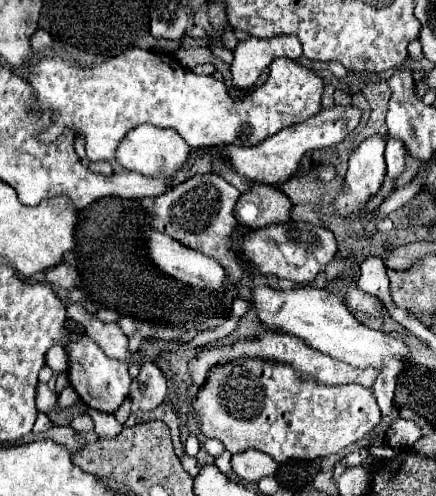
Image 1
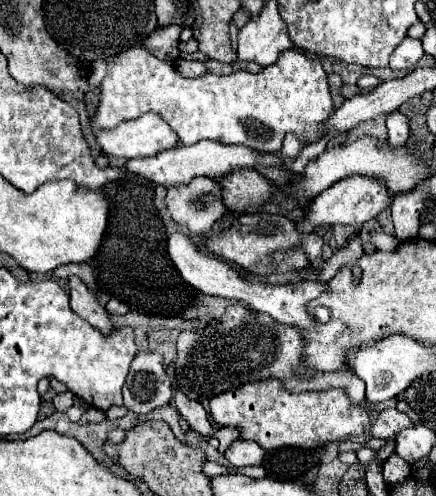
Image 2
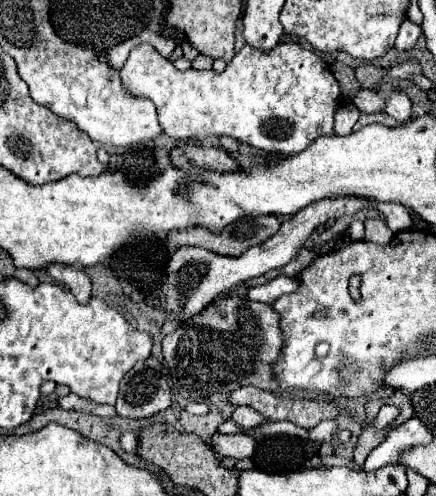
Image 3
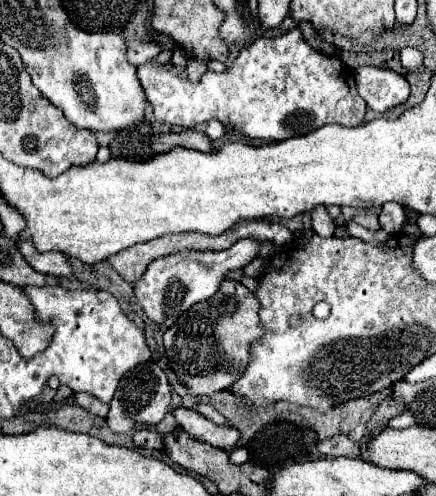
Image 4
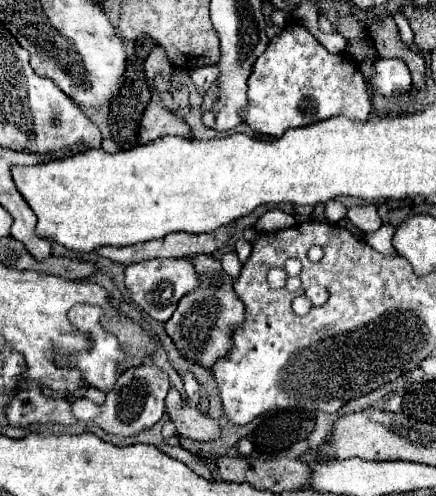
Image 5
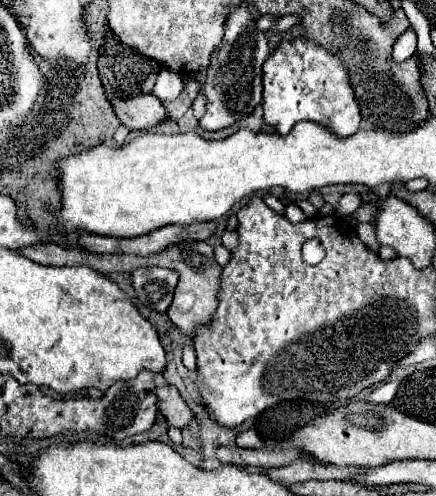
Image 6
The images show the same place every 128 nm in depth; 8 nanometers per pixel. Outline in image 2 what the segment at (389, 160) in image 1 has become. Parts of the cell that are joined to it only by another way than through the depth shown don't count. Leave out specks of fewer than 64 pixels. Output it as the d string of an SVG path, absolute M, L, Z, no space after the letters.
M392 112L388 114L386 128L388 128L388 144L392 148L402 148L408 140L408 118L400 112Z

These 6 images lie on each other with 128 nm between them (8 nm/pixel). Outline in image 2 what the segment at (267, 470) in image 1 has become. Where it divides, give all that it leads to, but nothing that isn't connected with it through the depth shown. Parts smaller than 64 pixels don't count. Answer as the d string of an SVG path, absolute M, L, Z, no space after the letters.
M236 440L228 450L226 450L226 460L234 468L244 468L244 466L262 466L266 452L256 444L256 442L246 442L246 440Z

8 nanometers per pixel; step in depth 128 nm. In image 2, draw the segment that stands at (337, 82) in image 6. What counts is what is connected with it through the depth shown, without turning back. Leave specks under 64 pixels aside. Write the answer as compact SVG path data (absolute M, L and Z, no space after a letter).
M134 46L108 62L106 78L100 82L100 102L92 120L92 128L116 128L116 124L142 116L144 112L160 114L166 124L178 134L184 146L192 146L200 140L216 140L224 144L242 144L260 152L276 152L282 146L286 132L294 132L304 140L316 142L320 138L322 122L332 114L332 100L322 64L300 50L282 52L272 66L264 68L258 74L234 72L228 76L204 74L200 78L184 78L170 62L156 58L142 46Z

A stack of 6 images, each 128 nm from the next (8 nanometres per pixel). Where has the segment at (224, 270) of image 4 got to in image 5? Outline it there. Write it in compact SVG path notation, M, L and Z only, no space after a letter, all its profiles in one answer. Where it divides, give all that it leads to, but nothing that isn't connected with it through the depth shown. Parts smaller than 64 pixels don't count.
M170 258L170 260L146 260L140 264L132 264L126 268L126 288L130 292L130 298L154 320L166 322L178 302L188 294L200 288L198 276L194 270L194 258Z

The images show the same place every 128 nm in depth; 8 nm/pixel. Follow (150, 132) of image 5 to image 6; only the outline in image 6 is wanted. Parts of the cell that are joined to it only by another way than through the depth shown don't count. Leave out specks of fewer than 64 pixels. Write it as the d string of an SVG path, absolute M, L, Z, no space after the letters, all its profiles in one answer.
M140 94L136 98L114 98L114 112L130 130L148 130L170 120L166 108L154 94Z

